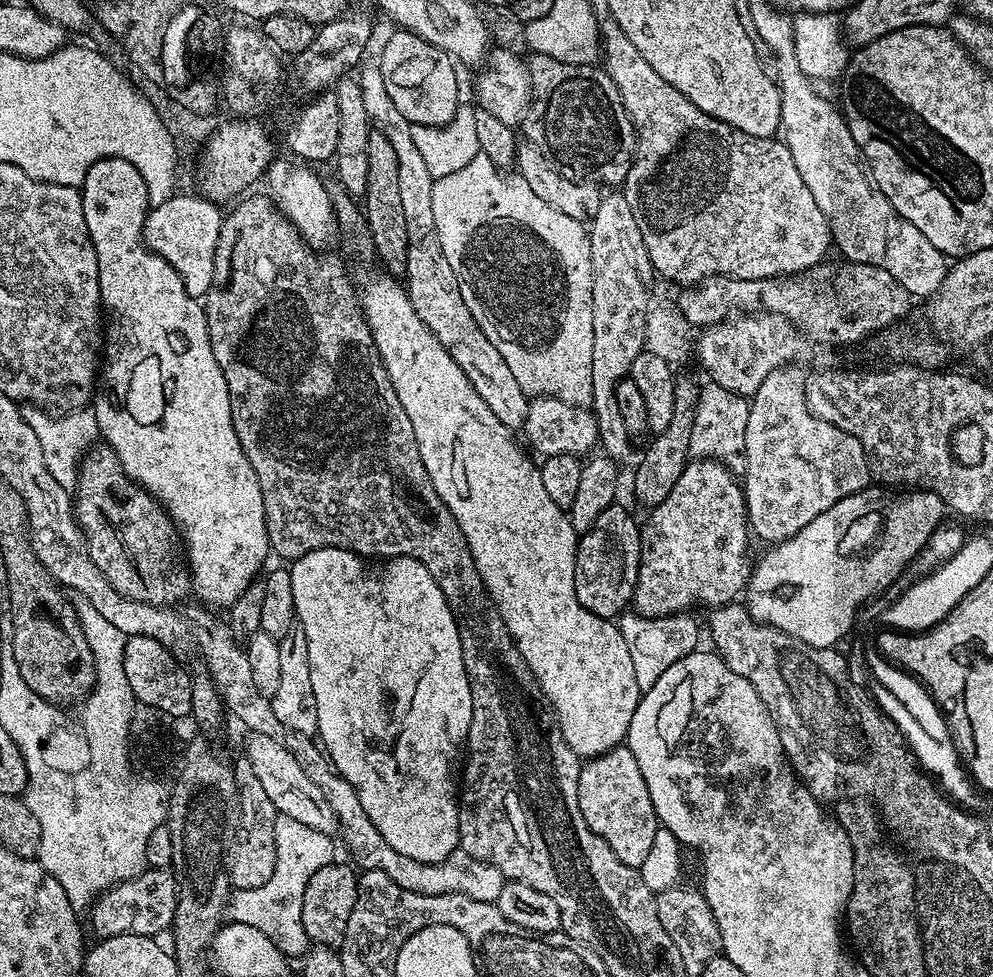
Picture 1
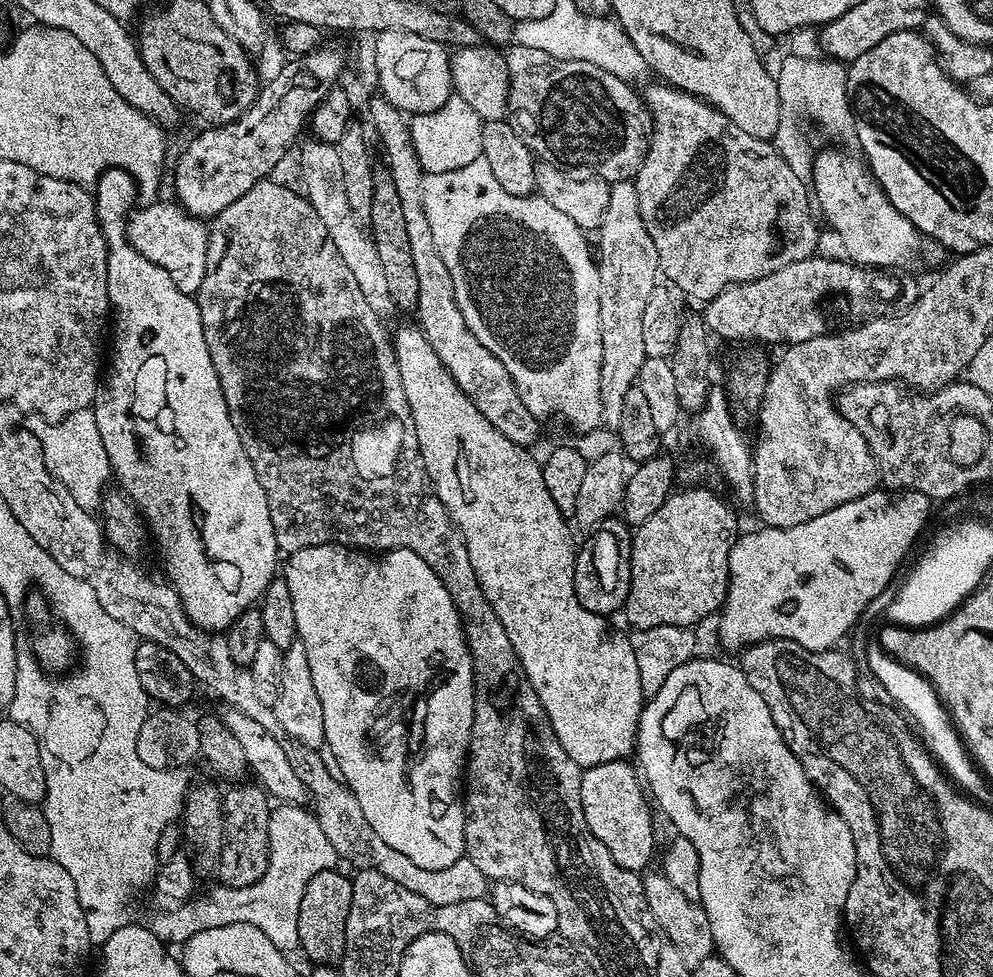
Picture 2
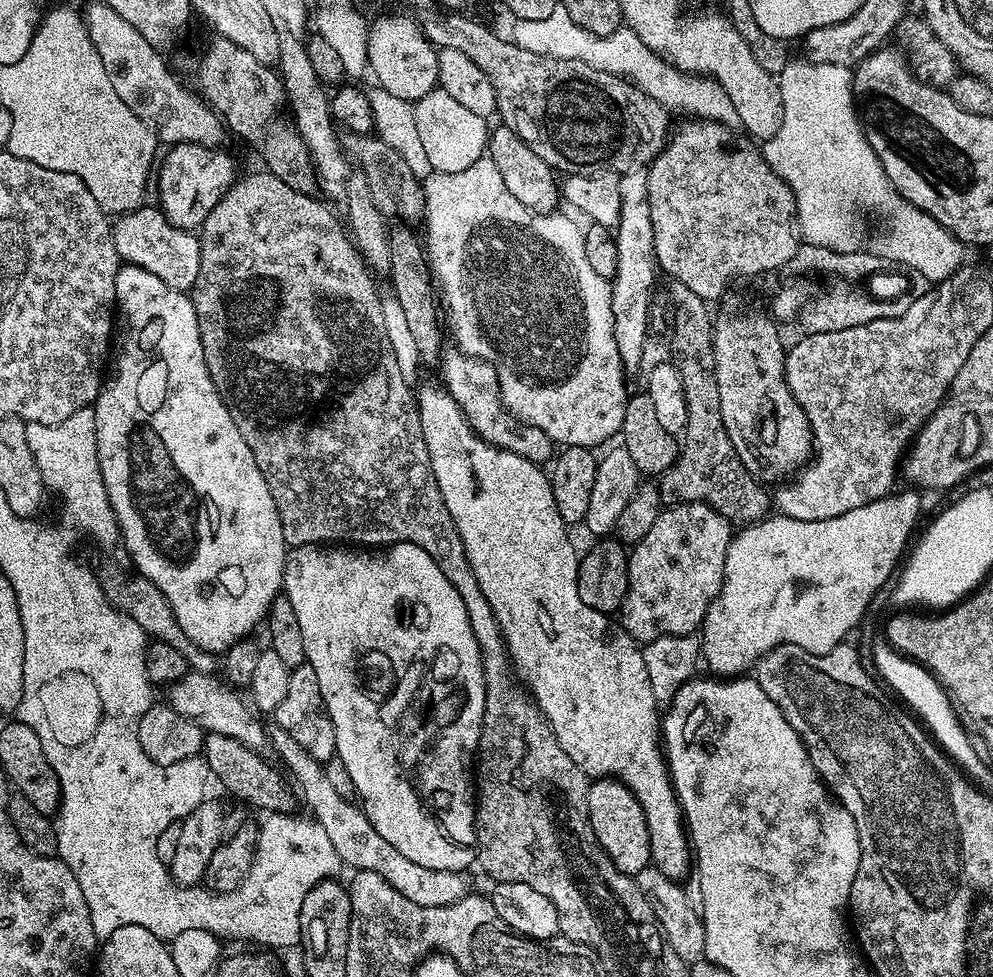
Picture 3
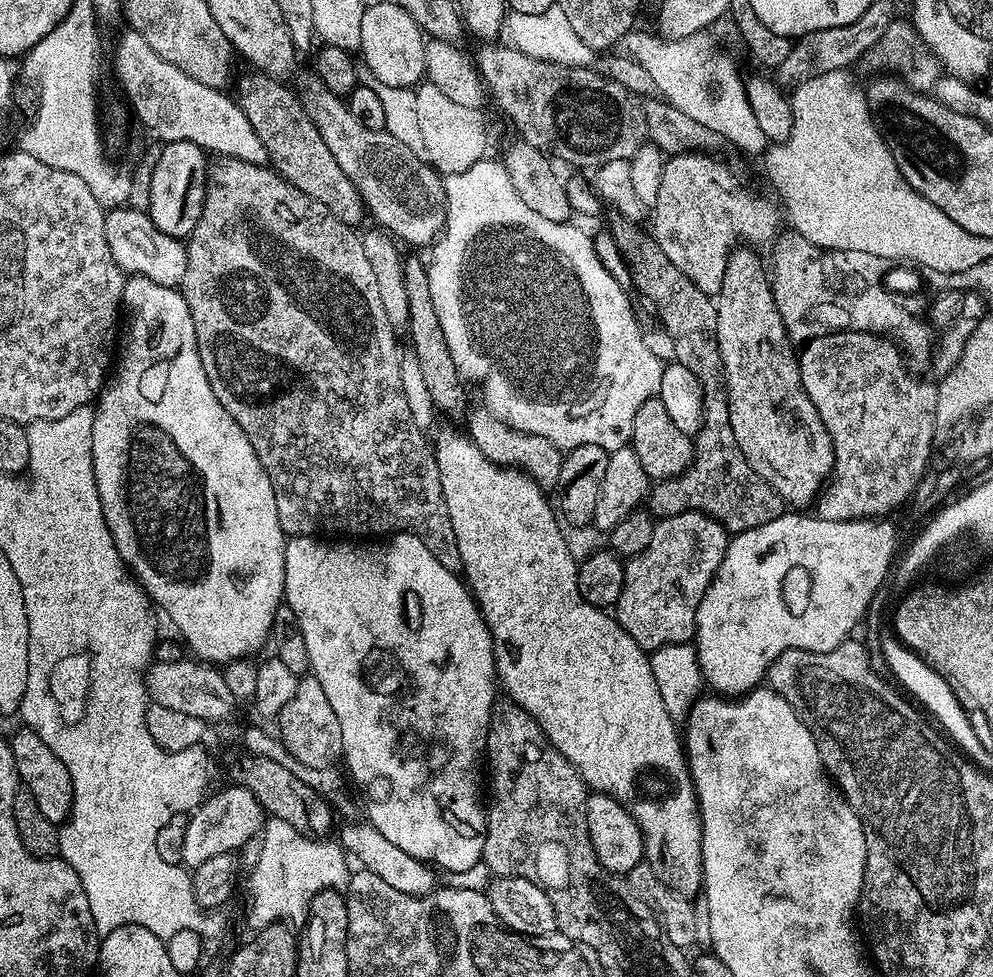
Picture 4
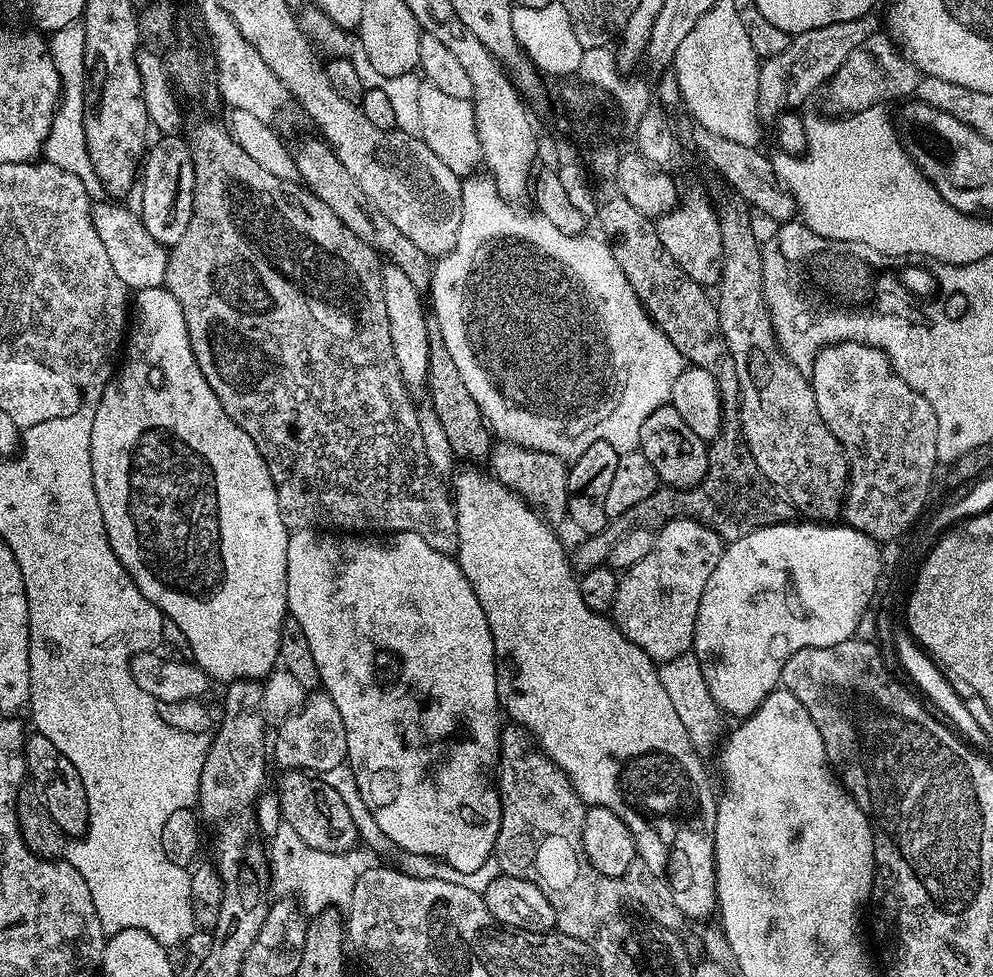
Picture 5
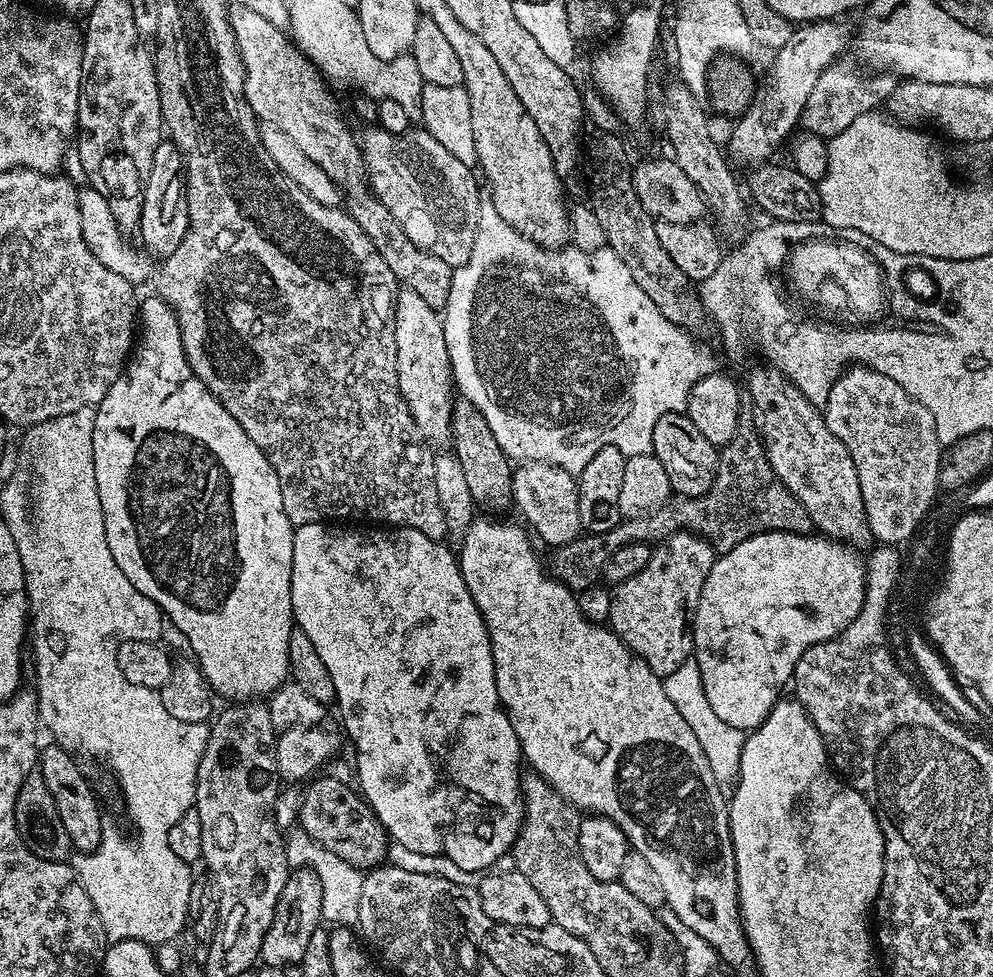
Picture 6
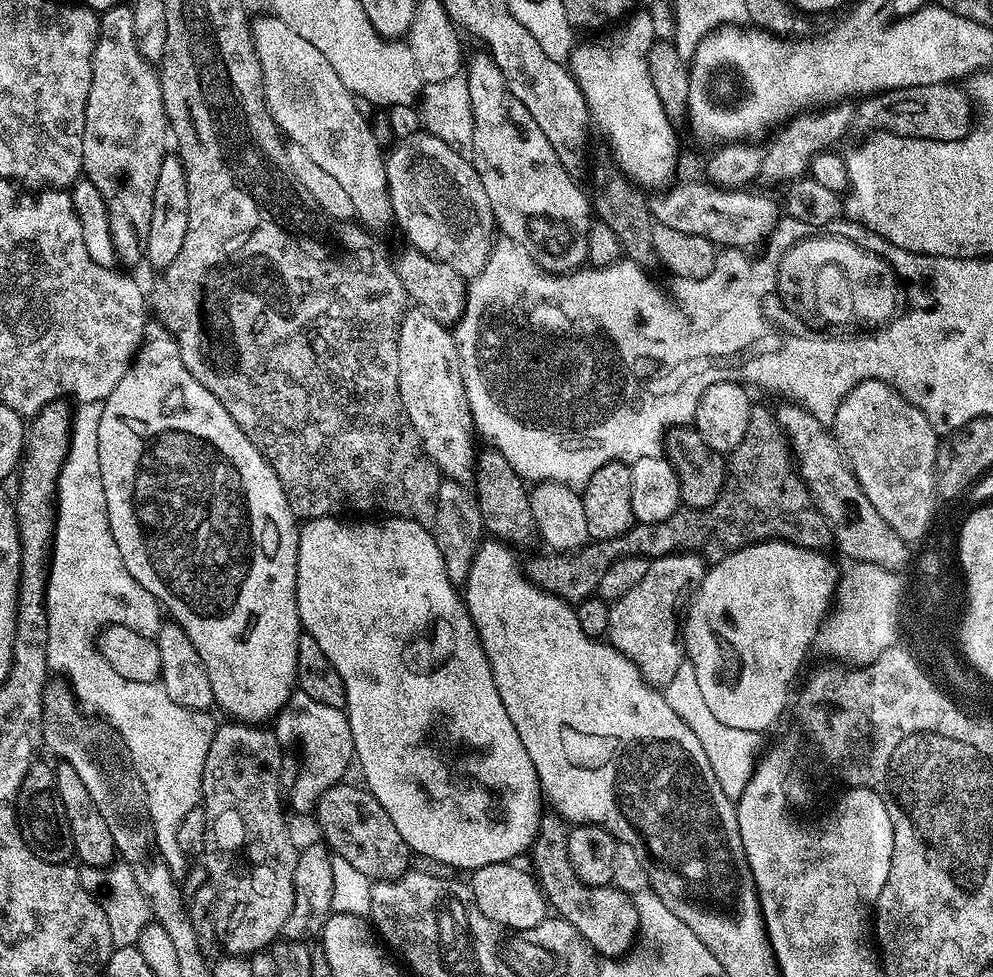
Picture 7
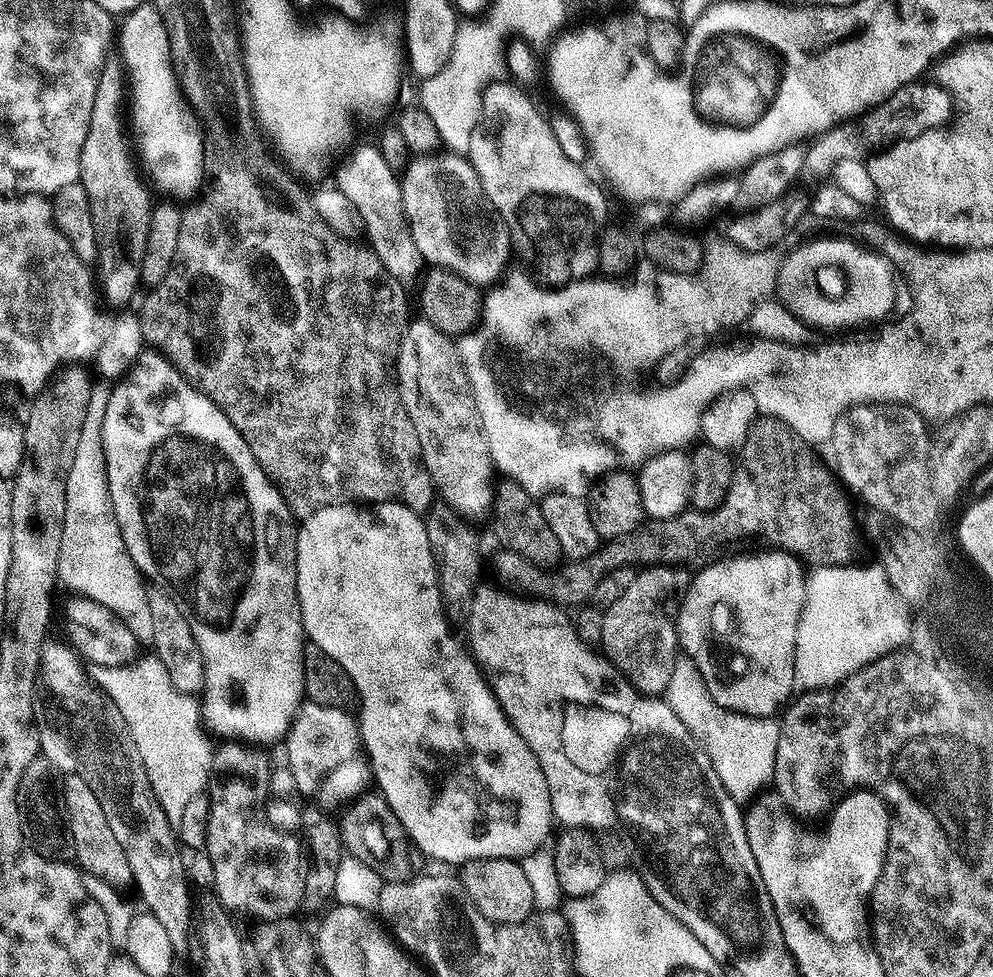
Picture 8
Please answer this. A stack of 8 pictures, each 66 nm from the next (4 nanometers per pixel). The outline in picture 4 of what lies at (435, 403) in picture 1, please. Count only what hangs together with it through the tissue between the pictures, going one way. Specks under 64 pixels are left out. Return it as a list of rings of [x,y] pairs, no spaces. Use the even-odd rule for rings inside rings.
[[[444,428],[434,436],[434,451],[438,462],[438,474],[442,478],[442,494],[446,498],[446,510],[450,510],[450,522],[454,522],[454,538],[458,538],[458,554],[462,554],[462,576],[471,593],[476,598],[484,620],[492,635],[492,649],[496,655],[496,675],[499,683],[506,691],[507,699],[525,708],[542,726],[548,741],[578,770],[592,792],[604,792],[612,796],[634,818],[636,825],[644,835],[644,860],[679,896],[695,897],[704,883],[704,867],[702,866],[702,824],[700,823],[700,803],[696,800],[696,787],[692,784],[692,776],[688,772],[688,761],[682,747],[682,736],[678,731],[677,721],[666,710],[666,702],[662,702],[662,694],[658,694],[658,682],[654,682],[654,670],[649,653],[622,630],[615,615],[605,609],[590,606],[586,598],[578,590],[577,557],[572,557],[572,548],[560,529],[557,509],[547,500],[545,489],[537,480],[521,472],[518,468],[509,468],[495,464],[478,450],[472,437],[456,428]]]

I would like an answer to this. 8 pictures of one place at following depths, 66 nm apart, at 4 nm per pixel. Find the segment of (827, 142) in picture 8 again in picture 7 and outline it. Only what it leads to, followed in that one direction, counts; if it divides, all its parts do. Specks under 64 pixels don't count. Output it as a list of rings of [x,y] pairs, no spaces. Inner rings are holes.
[[[952,82],[895,88],[874,94],[863,103],[858,108],[859,123],[861,120],[864,124],[880,124],[881,130],[892,136],[954,142],[966,138],[966,134],[974,127],[973,101],[963,87]]]

